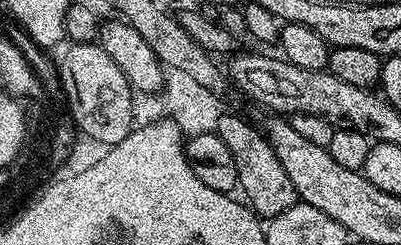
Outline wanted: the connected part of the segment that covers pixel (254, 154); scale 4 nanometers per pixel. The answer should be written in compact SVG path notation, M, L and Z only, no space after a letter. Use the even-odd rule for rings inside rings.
M223 112L214 133L219 134L221 140L225 140L225 145L229 147L229 152L233 152L239 177L238 189L243 190L242 197L246 205L250 206L260 219L273 219L281 212L285 212L285 208L295 206L299 201L297 188L293 188L293 180L289 180L285 168L281 168L281 160L277 160L277 152L273 152L273 148L263 137L262 129L255 127L254 130L245 119Z

